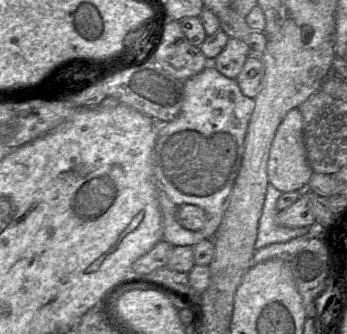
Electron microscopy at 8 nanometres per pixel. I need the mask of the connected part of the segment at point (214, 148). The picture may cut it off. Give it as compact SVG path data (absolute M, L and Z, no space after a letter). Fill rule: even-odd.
M210 63L201 72L184 81L184 97L180 114L170 122L157 123L153 171L162 214L162 240L173 246L194 246L201 240L213 239L224 218L239 172L247 128L254 106L255 100L241 92L236 79L224 76ZM185 204L197 205L207 213L207 222L202 230L187 230L177 221L178 207Z

